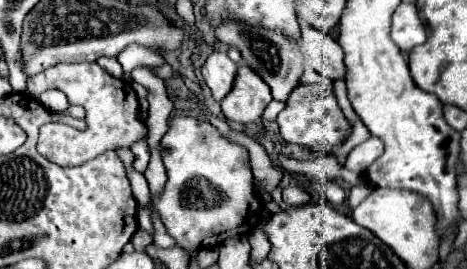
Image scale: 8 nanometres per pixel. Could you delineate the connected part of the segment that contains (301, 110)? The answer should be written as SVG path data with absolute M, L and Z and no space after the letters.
M322 80L316 84L300 82L290 92L286 100L286 108L278 114L278 126L280 126L280 136L284 142L300 146L308 150L310 154L314 154L316 158L330 154L336 146L344 144L352 132L352 124L344 116L342 108L338 106L330 80Z

